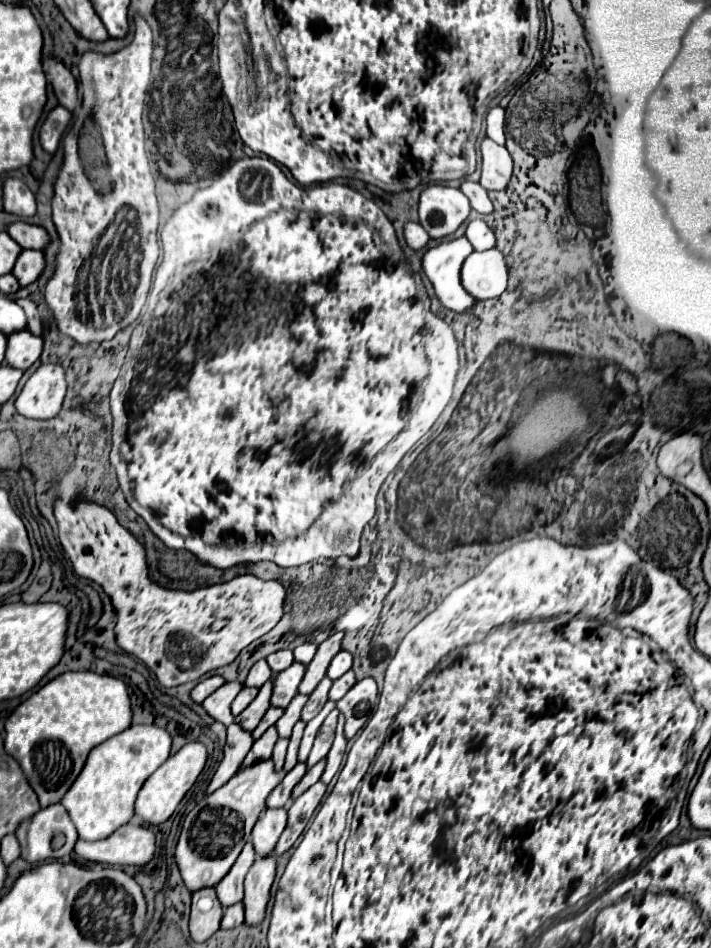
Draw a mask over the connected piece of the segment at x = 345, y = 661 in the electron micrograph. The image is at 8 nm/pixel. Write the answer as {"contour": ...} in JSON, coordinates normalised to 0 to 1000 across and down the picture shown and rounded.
{"contour":[[[478,686],[478,688],[467,694],[467,698],[464,698],[461,707],[459,707],[459,713],[461,713],[464,717],[475,717],[475,715],[478,715],[481,711],[487,711],[492,705],[495,705],[495,692],[492,692],[492,688]]]}

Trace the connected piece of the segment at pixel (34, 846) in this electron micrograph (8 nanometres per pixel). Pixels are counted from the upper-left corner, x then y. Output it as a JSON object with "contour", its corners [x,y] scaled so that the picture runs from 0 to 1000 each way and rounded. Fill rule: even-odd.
{"contour":[[[73,848],[59,852],[56,857],[48,859],[48,863],[28,867],[20,880],[31,895],[28,905],[34,905],[42,911],[87,905],[90,901],[101,899],[104,888],[110,886],[107,873],[87,848]],[[79,878],[87,878],[93,882],[93,888],[87,895],[73,897],[73,884]]]}

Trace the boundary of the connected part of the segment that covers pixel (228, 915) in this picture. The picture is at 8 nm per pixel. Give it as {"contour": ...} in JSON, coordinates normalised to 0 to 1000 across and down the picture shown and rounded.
{"contour":[[[332,951],[329,956],[318,958],[312,973],[309,973],[309,979],[321,981],[321,979],[329,979],[329,977],[338,977],[340,973],[343,973],[343,956],[340,956],[340,951]]]}

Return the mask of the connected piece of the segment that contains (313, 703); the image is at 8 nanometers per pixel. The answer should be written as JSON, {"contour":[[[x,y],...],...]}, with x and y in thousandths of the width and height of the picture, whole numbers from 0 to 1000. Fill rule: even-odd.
{"contour":[[[456,715],[456,717],[444,724],[444,728],[436,732],[436,736],[433,736],[433,741],[430,741],[428,749],[425,749],[425,755],[422,755],[425,762],[436,762],[436,759],[447,753],[447,749],[450,749],[450,747],[456,745],[456,741],[461,738],[461,728],[464,728],[464,724],[467,724],[467,719],[464,719],[461,715]]]}

